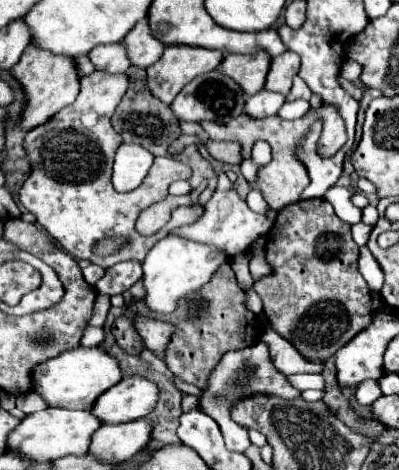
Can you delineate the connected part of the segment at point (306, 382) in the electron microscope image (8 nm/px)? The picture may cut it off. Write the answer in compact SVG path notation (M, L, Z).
M292 374L288 376L288 382L296 390L308 390L308 388L322 390L324 388L324 378L320 374Z

